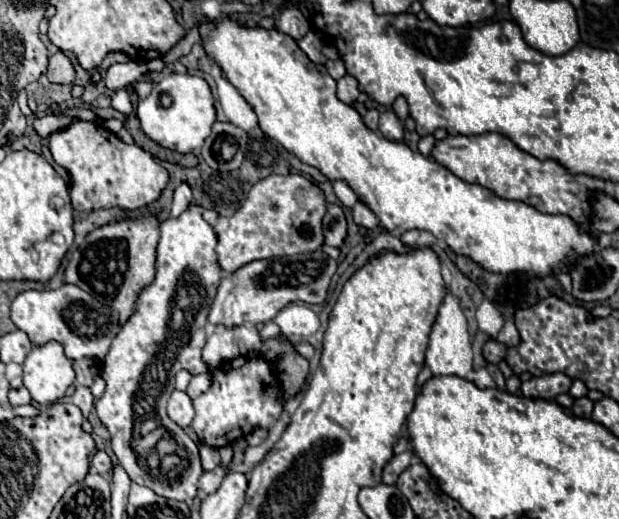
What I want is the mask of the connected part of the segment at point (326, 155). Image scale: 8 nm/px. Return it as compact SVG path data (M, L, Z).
M228 17L214 23L200 23L200 35L206 53L220 65L224 77L256 111L260 129L268 137L276 139L286 151L294 153L302 163L316 167L328 181L346 181L358 195L358 199L372 209L372 213L380 221L380 229L388 235L400 237L408 229L428 231L436 239L446 241L446 245L456 255L470 257L486 271L524 271L536 279L548 277L556 269L570 273L582 257L596 251L598 239L584 231L568 215L548 215L522 201L500 199L480 185L458 179L440 163L412 151L406 143L390 141L378 131L368 129L360 113L352 105L346 105L336 97L336 81L326 73L322 65L314 65L292 37L276 29L240 27Z

